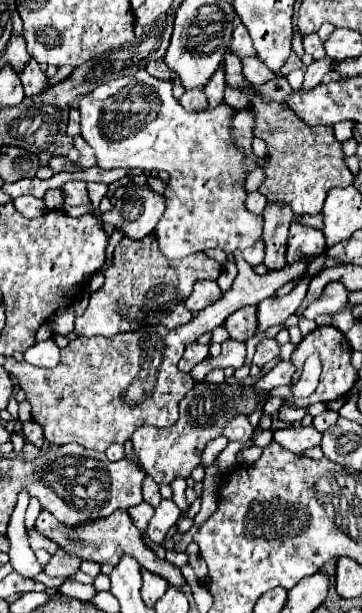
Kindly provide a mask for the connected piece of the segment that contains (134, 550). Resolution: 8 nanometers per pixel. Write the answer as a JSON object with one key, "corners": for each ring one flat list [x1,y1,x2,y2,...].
{"corners":[[44,509,44,511,40,511,40,515,36,519,36,531,42,533,44,537,48,537,50,541,54,541,62,551,66,551,68,555,74,555,74,557,80,557,80,559,86,559,86,561,94,561,94,563,100,563,100,565,104,565,104,563,114,565,114,563,118,563,118,559,124,553,128,553,144,569,162,575,170,585,182,585,186,581,178,567,170,565,168,561,160,561,154,555,154,551,144,545,142,533,134,527,134,523,132,523,132,519,128,517,126,511,114,511,112,515,108,515,104,519,90,519,90,521,84,521,80,525,66,527,66,523,58,523,58,519,54,519,54,515,48,509]]}

